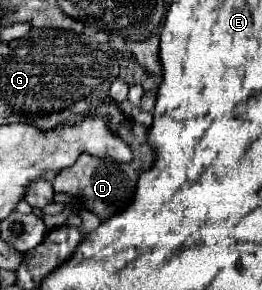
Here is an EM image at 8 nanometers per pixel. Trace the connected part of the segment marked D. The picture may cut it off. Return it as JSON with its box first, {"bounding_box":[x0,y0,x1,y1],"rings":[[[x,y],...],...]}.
{"bounding_box":[53,103,155,221],"rings":[[[101,103],[101,107],[97,109],[97,115],[107,115],[109,125],[117,131],[117,135],[121,135],[129,147],[133,147],[133,161],[127,165],[115,163],[111,159],[99,159],[99,157],[91,157],[91,155],[81,155],[77,159],[77,163],[69,169],[63,169],[61,173],[55,175],[53,179],[53,189],[55,193],[67,193],[71,197],[77,197],[83,201],[83,205],[95,213],[101,221],[113,217],[115,213],[121,213],[121,209],[125,209],[133,195],[135,195],[135,187],[137,187],[137,179],[143,171],[151,169],[155,163],[155,149],[151,149],[147,145],[147,127],[139,127],[135,125],[131,119],[127,119],[119,107],[115,103]]]}

